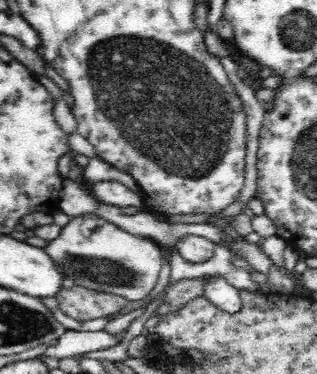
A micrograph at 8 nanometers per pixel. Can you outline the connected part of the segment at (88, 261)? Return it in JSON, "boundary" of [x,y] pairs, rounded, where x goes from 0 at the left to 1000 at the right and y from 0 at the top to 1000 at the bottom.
{"boundary":[[[271,570],[256,580],[230,580],[211,594],[186,634],[148,647],[136,658],[136,671],[164,690],[164,701],[186,722],[186,730],[205,743],[224,743],[230,754],[243,754],[249,765],[274,767],[303,778],[369,786],[391,791],[401,802],[445,802],[451,791],[464,791],[495,743],[511,714],[524,706],[508,663],[476,636],[435,634],[401,623],[401,615],[375,612],[375,604],[334,594],[312,572]]]}

